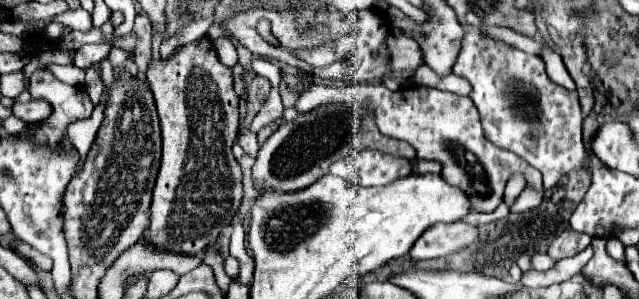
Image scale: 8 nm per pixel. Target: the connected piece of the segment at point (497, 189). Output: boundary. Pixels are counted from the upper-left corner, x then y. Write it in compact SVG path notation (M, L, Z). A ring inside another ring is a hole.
M315 85L315 87L311 87L309 91L305 91L299 97L295 107L299 109L299 113L305 113L305 111L311 111L311 109L319 107L321 103L371 105L375 109L379 131L383 135L387 135L387 137L403 139L409 145L413 145L419 159L431 159L431 161L443 163L443 179L447 179L447 183L467 191L475 211L483 211L483 213L495 211L497 205L501 205L501 201L503 201L503 191L505 191L505 185L507 185L509 177L515 175L515 173L521 173L525 177L527 185L543 189L541 175L539 175L539 171L535 167L531 167L527 161L519 159L519 155L515 155L511 151L497 149L493 143L487 143L483 131L479 129L477 107L471 103L469 97L459 97L459 95L453 95L453 93L447 93L447 91L439 91L439 89L429 89L429 87L407 87L407 89L399 89L399 91L389 91L387 87L381 87L381 85L347 85L347 87Z

